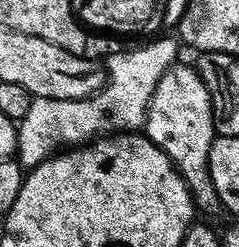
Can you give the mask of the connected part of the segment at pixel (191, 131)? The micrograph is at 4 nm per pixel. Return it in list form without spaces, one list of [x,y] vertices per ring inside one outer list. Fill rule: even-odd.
[[[176,62],[162,74],[150,98],[143,132],[177,167],[190,190],[196,209],[205,216],[220,213],[220,198],[213,186],[212,177],[209,176],[208,166],[209,148],[217,136],[215,118],[212,116],[212,100],[208,88],[196,67]]]

